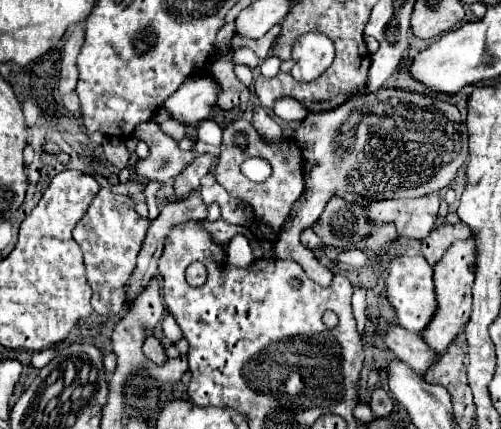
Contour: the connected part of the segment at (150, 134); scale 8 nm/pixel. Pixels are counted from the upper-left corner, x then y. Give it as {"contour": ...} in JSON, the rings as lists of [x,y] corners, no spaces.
{"contour":[[[145,122],[145,124],[139,124],[137,126],[137,130],[135,130],[135,134],[137,134],[137,138],[139,140],[143,140],[147,146],[149,146],[149,150],[153,150],[155,152],[155,156],[163,156],[163,158],[171,158],[171,162],[169,162],[169,170],[171,172],[163,172],[161,174],[161,182],[171,182],[181,170],[183,170],[183,166],[185,166],[185,162],[183,162],[183,152],[179,150],[179,144],[171,138],[171,136],[167,136],[161,128],[159,128],[159,124],[157,122]]]}

